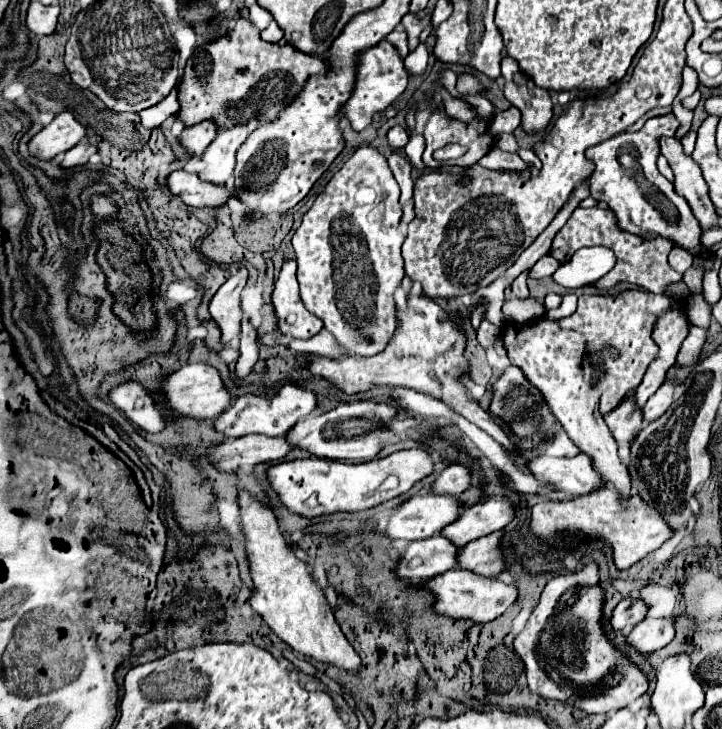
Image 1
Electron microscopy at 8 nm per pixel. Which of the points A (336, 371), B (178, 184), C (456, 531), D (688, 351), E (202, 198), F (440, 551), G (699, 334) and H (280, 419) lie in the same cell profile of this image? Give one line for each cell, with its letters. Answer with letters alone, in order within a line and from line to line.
A
B E
C
D G
F
H

